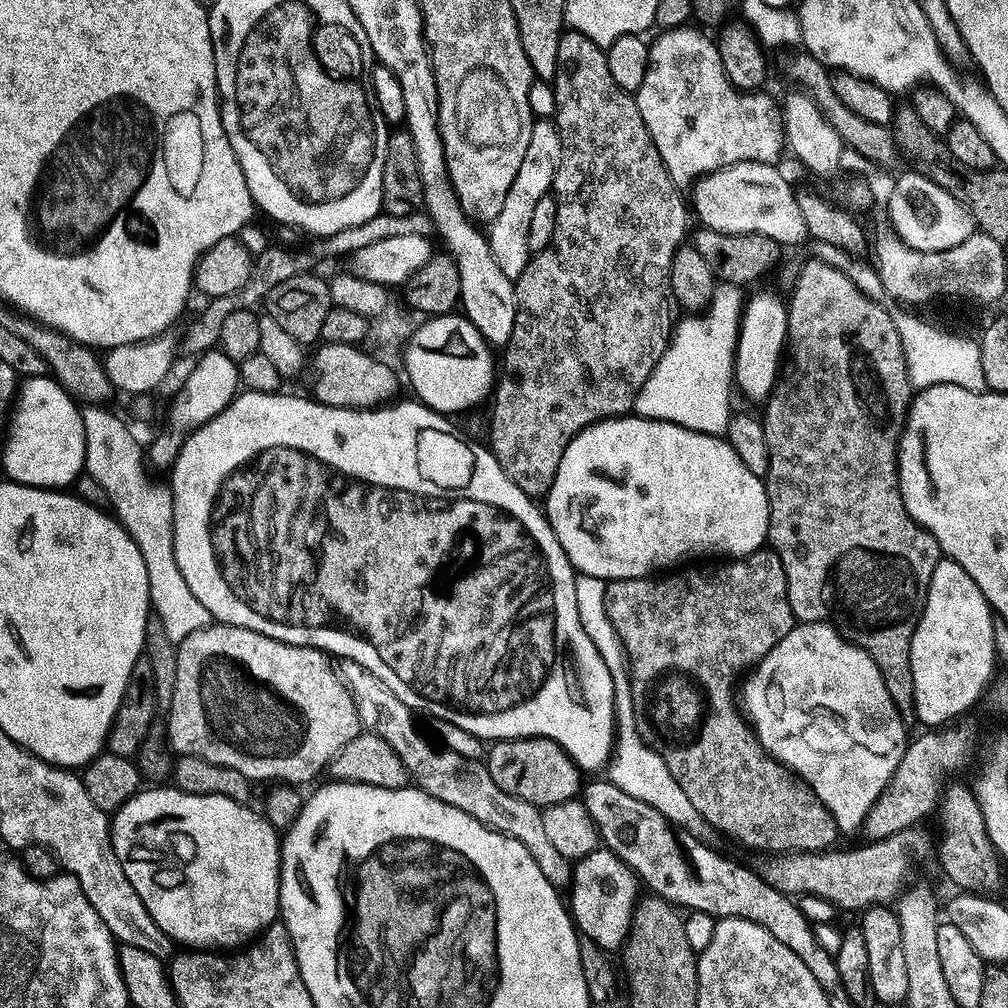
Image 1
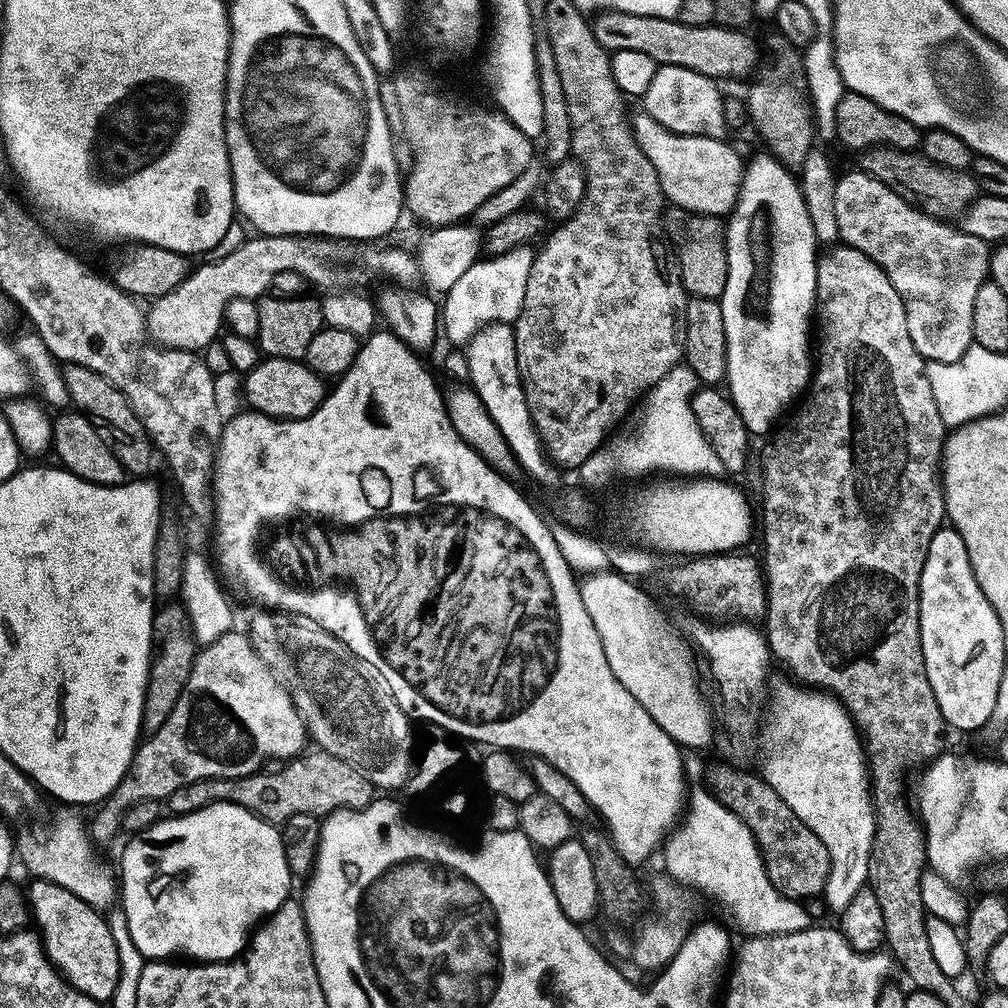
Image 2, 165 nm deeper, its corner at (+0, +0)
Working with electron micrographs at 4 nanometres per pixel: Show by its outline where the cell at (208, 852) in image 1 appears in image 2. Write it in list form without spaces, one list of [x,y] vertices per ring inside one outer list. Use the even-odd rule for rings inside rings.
[[[215,804],[189,816],[165,818],[144,832],[133,835],[129,840],[132,841],[124,848],[124,861],[120,864],[120,874],[118,872],[119,879],[122,881],[122,910],[130,926],[130,938],[134,946],[138,946],[145,961],[168,962],[173,958],[191,958],[196,962],[234,960],[248,947],[249,939],[257,925],[267,920],[291,899],[290,890],[294,884],[294,877],[289,870],[281,831],[275,825],[259,820],[254,814],[242,810],[242,806]]]

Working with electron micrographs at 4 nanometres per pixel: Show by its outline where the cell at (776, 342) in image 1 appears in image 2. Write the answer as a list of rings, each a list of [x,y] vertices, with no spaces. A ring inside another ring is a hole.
[[[768,152],[747,165],[738,204],[726,227],[729,274],[725,294],[720,299],[727,336],[726,384],[730,386],[729,397],[742,414],[748,432],[756,438],[767,437],[775,429],[774,422],[789,411],[788,406],[809,389],[814,378],[810,322],[816,308],[820,243],[797,177]]]

